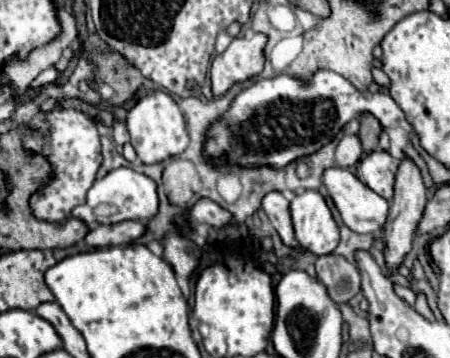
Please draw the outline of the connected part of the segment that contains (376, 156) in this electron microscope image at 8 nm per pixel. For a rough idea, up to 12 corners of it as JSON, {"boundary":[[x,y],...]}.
{"boundary":[[375,150],[357,162],[357,178],[391,200],[399,162]]}

